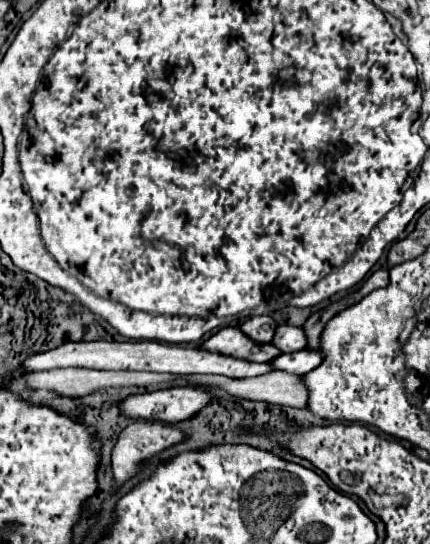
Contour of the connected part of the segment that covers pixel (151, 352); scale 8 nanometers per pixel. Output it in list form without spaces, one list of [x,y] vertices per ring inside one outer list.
[[[90,341],[90,343],[64,343],[62,347],[32,355],[24,363],[26,371],[44,371],[56,367],[88,367],[88,369],[130,369],[130,371],[156,371],[156,373],[174,373],[174,375],[222,375],[230,379],[246,379],[258,377],[274,371],[270,363],[254,363],[246,359],[236,359],[222,353],[212,353],[200,347],[182,347],[182,345],[168,345],[156,341],[130,341],[130,343],[116,343],[116,341]]]

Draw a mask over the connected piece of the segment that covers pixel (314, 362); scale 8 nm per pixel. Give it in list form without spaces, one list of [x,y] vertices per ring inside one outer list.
[[[302,349],[296,353],[282,353],[272,363],[276,363],[276,369],[280,369],[280,371],[304,375],[304,373],[312,371],[314,367],[318,367],[322,361],[324,361],[324,355],[320,349],[316,349],[316,351]]]

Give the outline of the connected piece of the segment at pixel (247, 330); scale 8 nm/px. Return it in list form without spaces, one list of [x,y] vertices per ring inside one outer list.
[[[270,315],[250,317],[240,329],[250,339],[256,339],[256,343],[266,345],[266,343],[272,343],[272,337],[274,337],[274,331],[276,331],[276,321]]]

